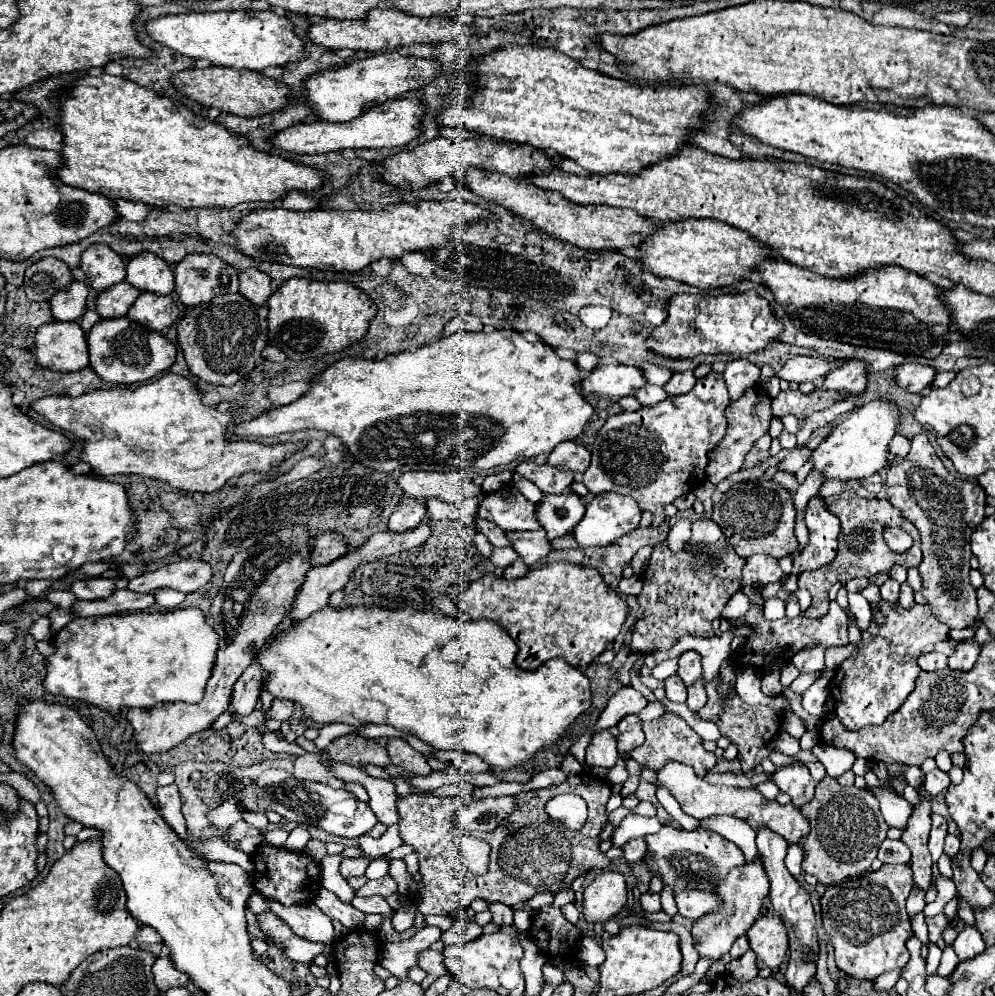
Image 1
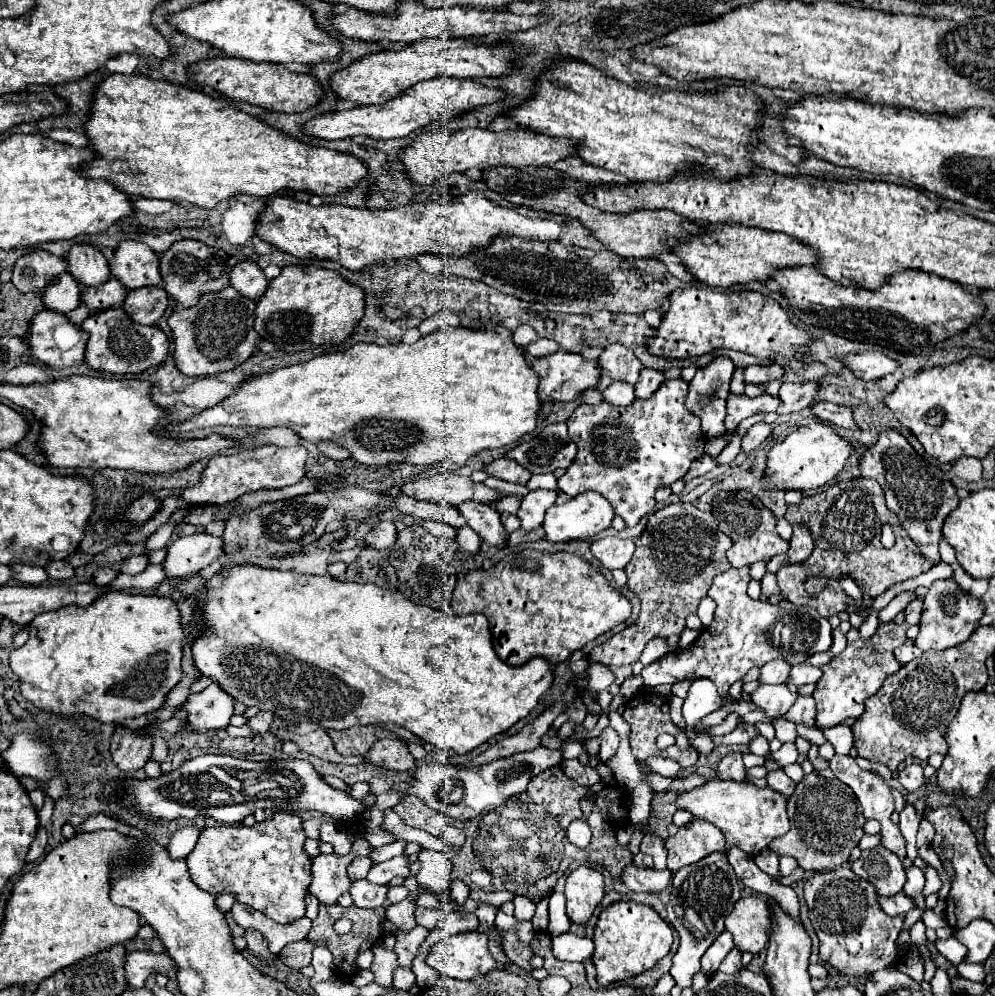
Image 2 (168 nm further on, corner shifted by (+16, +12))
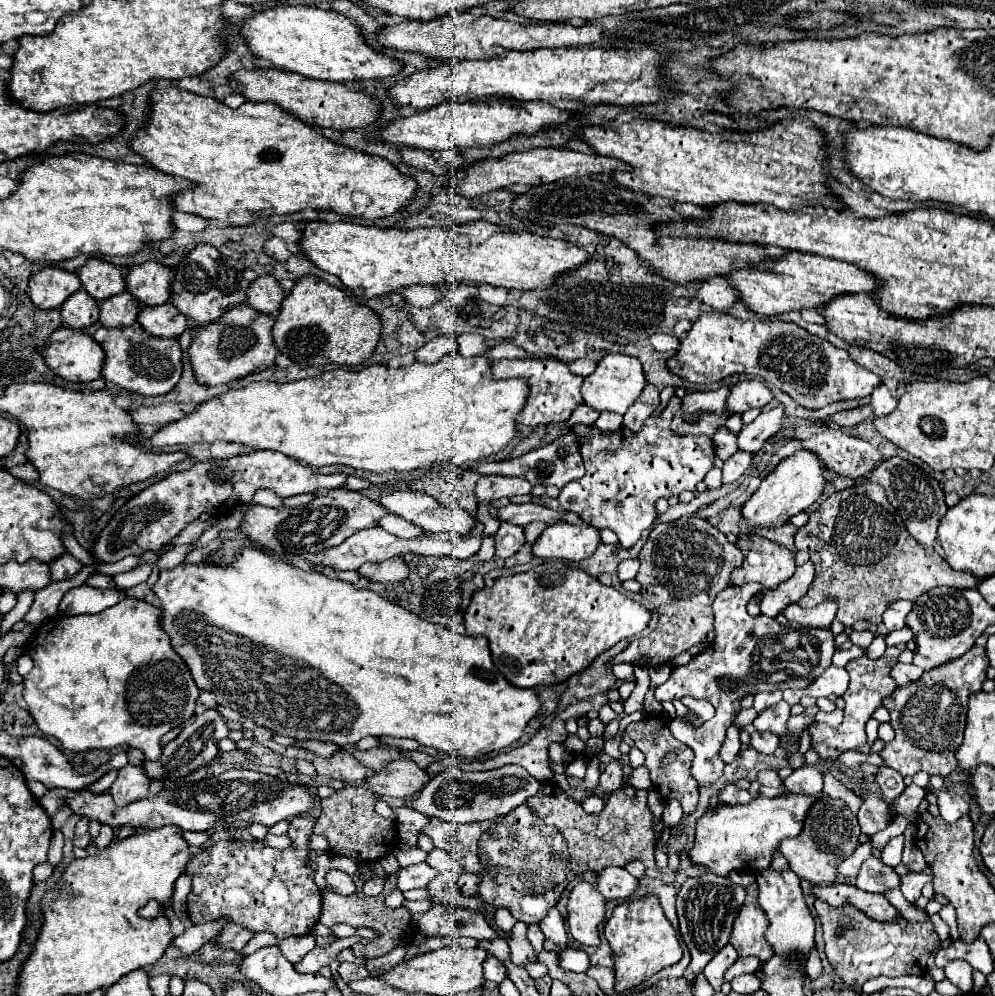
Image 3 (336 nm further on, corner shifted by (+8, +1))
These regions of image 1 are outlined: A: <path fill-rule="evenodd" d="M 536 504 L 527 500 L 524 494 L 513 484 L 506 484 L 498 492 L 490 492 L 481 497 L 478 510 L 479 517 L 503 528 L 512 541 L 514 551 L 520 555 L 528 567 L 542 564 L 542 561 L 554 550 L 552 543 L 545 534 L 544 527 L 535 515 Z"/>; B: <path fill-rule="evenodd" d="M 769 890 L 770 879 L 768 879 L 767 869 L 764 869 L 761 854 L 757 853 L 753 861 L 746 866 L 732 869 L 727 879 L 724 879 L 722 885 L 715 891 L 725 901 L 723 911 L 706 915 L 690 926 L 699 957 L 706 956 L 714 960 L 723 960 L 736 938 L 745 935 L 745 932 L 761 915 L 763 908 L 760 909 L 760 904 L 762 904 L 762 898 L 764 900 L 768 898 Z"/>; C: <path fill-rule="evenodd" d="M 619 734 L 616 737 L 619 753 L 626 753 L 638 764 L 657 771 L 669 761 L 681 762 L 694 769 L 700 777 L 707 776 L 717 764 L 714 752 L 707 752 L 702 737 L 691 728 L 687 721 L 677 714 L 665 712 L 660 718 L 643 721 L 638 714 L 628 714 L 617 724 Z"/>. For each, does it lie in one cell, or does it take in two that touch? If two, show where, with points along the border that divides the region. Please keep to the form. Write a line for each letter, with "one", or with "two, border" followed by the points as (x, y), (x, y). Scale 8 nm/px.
A: two, border (543, 527), (535, 530), (506, 532)
B: one
C: two, border (643, 721), (641, 724), (644, 734), (643, 741), (628, 754)

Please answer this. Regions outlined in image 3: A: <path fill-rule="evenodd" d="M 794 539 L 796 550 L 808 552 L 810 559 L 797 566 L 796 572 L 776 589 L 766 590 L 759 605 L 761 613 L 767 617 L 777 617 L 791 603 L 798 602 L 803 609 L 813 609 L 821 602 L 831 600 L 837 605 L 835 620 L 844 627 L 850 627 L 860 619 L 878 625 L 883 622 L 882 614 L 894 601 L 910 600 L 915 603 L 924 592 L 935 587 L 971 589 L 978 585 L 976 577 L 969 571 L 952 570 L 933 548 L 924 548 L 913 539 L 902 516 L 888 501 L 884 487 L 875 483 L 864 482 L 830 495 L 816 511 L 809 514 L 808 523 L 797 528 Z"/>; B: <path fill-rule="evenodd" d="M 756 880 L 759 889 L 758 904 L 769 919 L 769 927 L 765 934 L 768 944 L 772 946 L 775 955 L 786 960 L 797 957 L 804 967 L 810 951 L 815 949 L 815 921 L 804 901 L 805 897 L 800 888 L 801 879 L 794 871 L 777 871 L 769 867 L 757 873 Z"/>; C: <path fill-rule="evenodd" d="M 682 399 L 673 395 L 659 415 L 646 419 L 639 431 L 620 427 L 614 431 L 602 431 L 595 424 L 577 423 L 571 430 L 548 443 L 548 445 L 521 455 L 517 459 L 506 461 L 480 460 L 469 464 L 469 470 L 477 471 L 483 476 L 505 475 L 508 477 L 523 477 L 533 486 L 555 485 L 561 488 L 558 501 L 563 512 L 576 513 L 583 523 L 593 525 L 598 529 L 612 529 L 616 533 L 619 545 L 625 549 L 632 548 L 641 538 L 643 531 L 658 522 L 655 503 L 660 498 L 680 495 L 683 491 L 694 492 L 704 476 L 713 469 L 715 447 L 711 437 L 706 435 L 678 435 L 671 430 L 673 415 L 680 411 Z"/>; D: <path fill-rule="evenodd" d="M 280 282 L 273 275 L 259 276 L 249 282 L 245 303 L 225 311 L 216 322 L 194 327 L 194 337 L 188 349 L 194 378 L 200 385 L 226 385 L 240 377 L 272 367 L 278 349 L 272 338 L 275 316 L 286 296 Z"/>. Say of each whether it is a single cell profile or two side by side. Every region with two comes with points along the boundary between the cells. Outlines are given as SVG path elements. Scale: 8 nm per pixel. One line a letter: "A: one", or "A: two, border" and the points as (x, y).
A: two, border (808, 560), (814, 567), (814, 575), (807, 590), (798, 601)
B: one
C: two, border (570, 430), (577, 438), (584, 474), (579, 478), (571, 480), (561, 488)
D: two, border (245, 303), (256, 310), (274, 316)

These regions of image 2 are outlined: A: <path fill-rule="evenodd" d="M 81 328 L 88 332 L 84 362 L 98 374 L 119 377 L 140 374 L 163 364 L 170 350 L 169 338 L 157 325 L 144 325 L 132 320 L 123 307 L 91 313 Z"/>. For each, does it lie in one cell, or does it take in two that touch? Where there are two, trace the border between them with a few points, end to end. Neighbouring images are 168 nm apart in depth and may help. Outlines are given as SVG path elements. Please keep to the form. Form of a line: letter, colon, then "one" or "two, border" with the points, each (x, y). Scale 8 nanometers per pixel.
A: one

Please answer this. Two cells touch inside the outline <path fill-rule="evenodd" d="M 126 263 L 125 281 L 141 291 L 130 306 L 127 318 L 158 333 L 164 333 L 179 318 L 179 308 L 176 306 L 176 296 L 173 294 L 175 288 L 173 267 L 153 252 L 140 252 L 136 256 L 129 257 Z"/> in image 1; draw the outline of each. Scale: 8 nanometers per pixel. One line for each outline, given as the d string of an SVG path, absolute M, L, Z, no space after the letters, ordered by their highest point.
M140 252L126 260L126 279L141 292L160 295L173 294L175 279L173 267L153 252Z
M141 292L130 306L127 318L158 333L164 333L179 318L176 296Z

